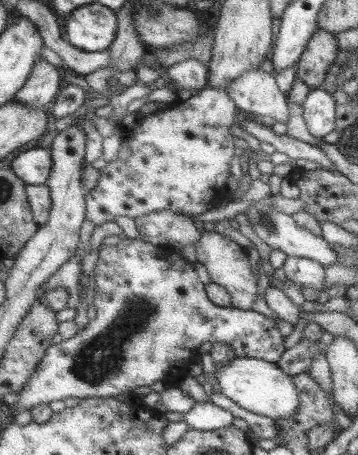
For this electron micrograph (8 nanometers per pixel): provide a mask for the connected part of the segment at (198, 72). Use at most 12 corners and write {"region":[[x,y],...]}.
{"region":[[196,60],[167,68],[172,92],[207,86],[209,68]]}

